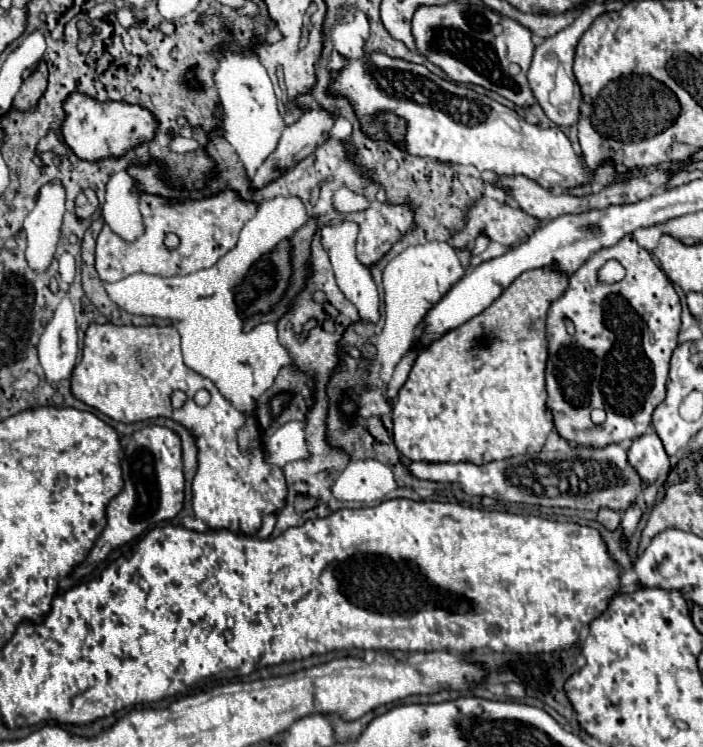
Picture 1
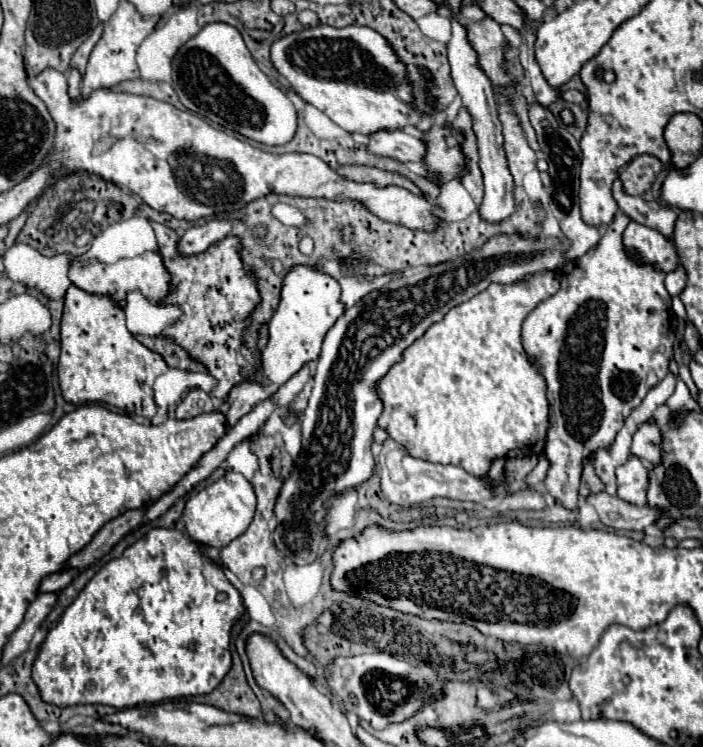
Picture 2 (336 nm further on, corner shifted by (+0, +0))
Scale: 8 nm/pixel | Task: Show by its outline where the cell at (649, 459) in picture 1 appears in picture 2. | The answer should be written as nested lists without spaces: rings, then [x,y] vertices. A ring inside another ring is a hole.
[[[629,456],[629,460],[621,464],[615,472],[617,472],[617,496],[637,506],[647,504],[649,470],[643,464],[643,460],[637,456]]]

